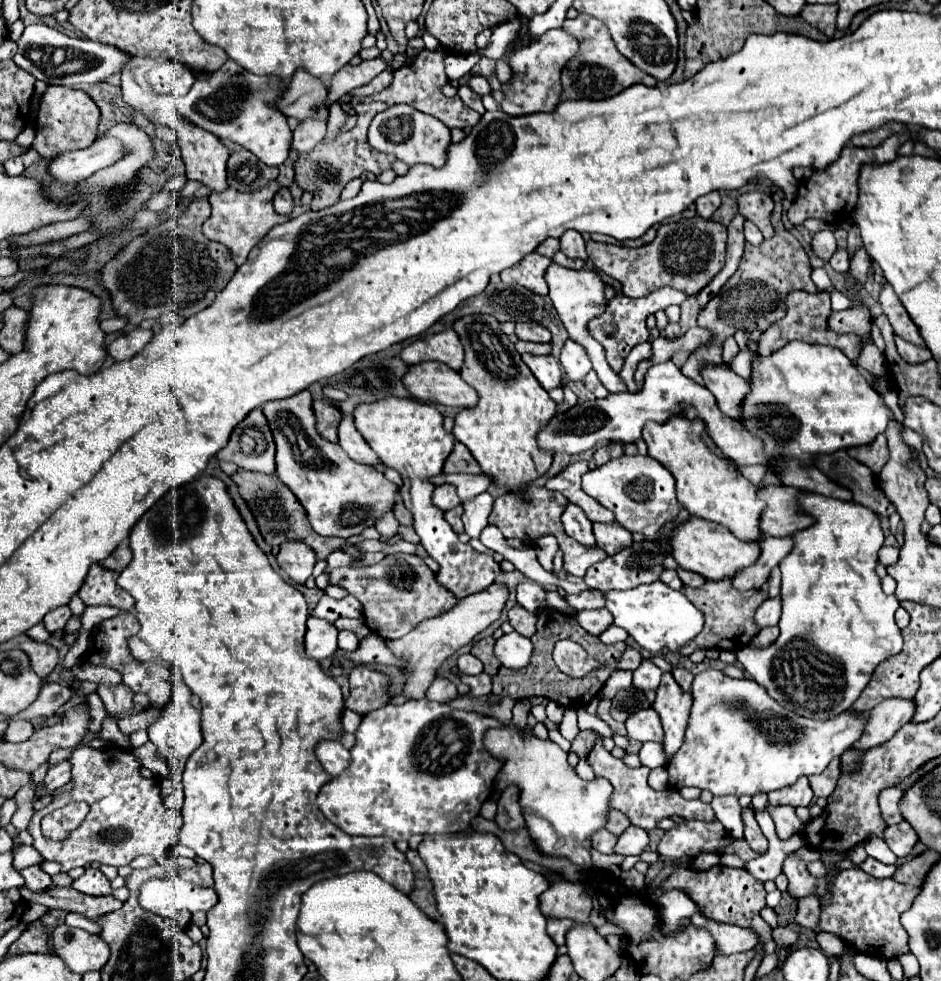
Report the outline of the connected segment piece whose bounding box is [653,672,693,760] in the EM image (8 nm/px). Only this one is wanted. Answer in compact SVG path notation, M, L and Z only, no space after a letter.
M663 672L661 684L657 688L657 698L653 702L653 708L661 716L661 724L665 730L663 750L667 754L667 760L679 750L683 744L683 734L689 718L691 708L691 694L683 692L679 684L675 684L675 678L671 672Z

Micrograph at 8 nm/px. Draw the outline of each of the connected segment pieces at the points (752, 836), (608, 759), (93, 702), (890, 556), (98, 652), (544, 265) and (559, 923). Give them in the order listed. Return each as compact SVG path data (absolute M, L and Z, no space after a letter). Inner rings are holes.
M743 808L743 818L745 818L745 840L751 846L753 852L757 854L765 854L767 852L767 838L763 836L757 820L755 820L755 812L751 808Z
M597 734L595 746L589 752L587 760L589 760L589 764L597 776L603 776L613 784L615 792L611 796L611 806L621 810L631 820L631 824L641 826L645 830L653 830L653 828L657 828L659 820L671 818L671 816L681 816L681 818L689 818L689 820L713 820L715 818L713 808L709 804L703 804L701 800L685 800L679 792L671 792L671 790L663 790L663 792L653 790L647 784L647 776L651 772L649 768L629 768L623 760L615 758L611 752L607 752L603 748L601 740L603 738Z
M94 691L86 695L89 704L89 713L91 719L94 720L94 726L96 728L96 733L101 731L102 720L107 716L106 708L99 698L98 694Z
M883 546L883 548L881 548L879 560L881 560L885 566L893 564L895 558L899 558L899 548L895 548L895 546Z
M119 614L115 618L103 620L101 624L97 624L91 634L89 634L89 652L87 658L91 658L91 664L97 666L107 666L117 670L123 676L123 684L127 688L131 688L133 692L149 692L153 678L147 674L147 670L131 656L129 648L127 648L127 638L139 632L139 622L133 614Z
M529 252L519 264L501 272L503 282L515 282L529 288L535 294L547 294L545 272L551 264L551 258L541 256L539 252Z
M549 918L547 920L547 934L553 938L557 946L565 944L565 932L573 926L573 920L559 920L559 918Z

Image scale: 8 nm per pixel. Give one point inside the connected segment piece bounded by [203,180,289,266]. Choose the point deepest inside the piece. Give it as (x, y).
(239, 220)

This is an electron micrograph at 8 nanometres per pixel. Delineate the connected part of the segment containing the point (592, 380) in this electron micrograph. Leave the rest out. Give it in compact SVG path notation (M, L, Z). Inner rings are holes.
M593 370L583 378L583 384L585 384L585 386L587 386L587 388L597 396L597 398L605 398L605 396L609 394L609 390L601 384L601 380L597 378L597 374L595 374Z

